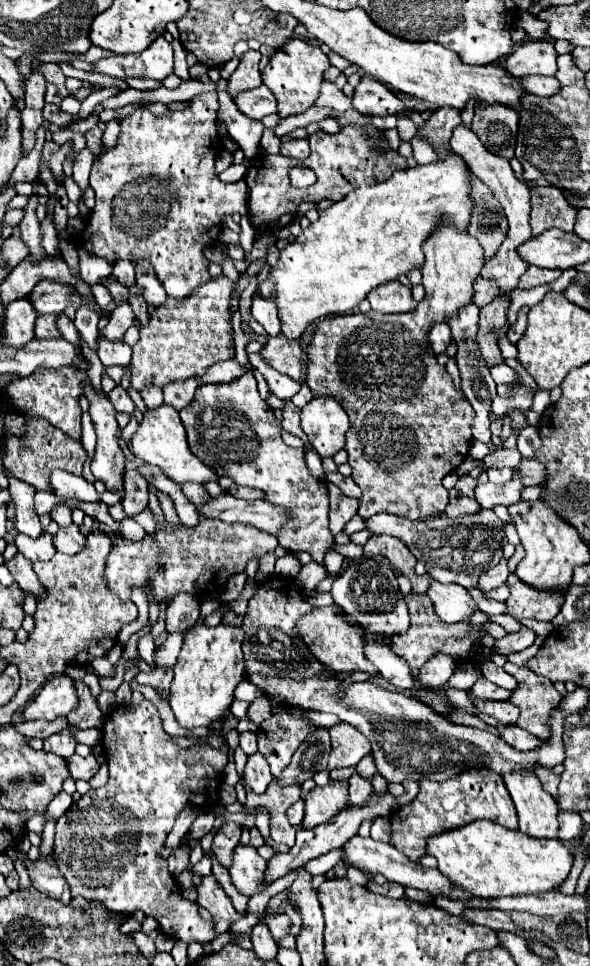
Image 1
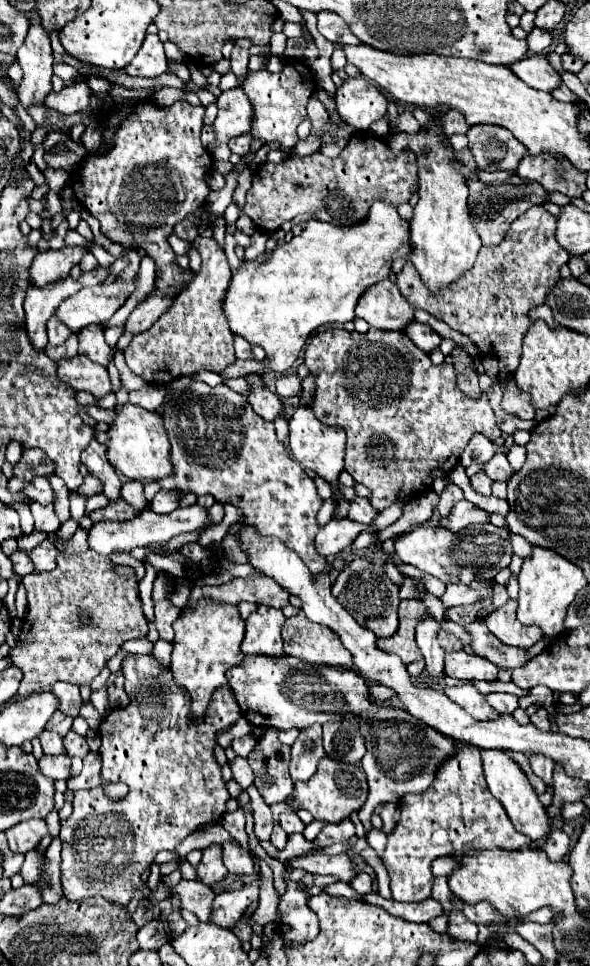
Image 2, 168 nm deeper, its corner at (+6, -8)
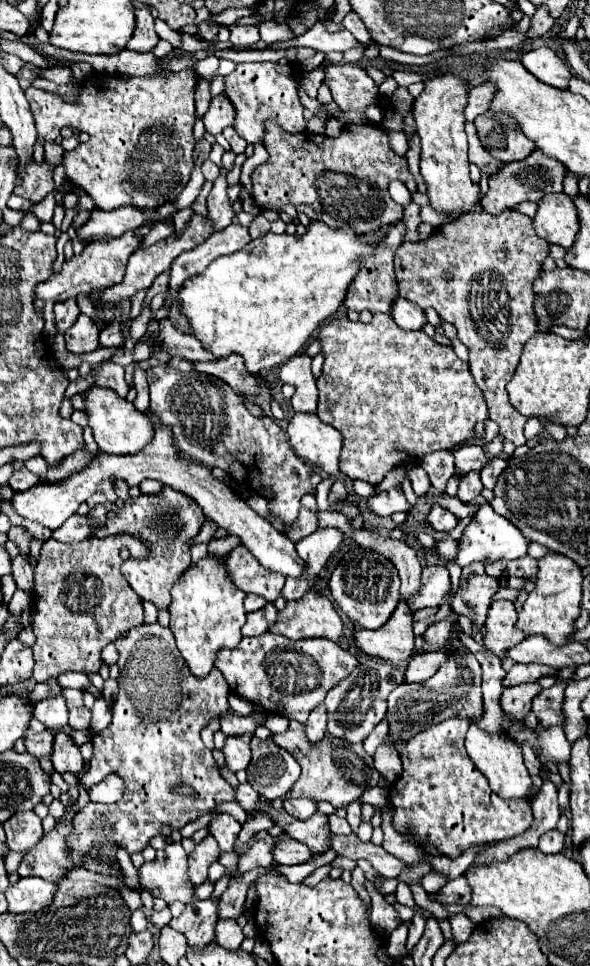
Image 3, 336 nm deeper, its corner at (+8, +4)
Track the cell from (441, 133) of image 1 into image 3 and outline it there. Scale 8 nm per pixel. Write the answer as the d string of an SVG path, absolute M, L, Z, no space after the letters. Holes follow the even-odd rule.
M488 82L472 88L468 92L468 104L464 108L466 120L474 120L478 114L484 114L488 110L488 102L490 102L490 98L492 98L494 92L496 92L494 84L488 84Z

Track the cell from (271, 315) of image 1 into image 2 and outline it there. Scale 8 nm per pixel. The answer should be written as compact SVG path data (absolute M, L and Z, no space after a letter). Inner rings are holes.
M236 359L233 364L230 364L230 366L224 368L224 370L220 370L218 374L220 374L222 378L230 380L230 378L246 376L246 374L252 374L252 372L260 372L260 374L264 374L264 372L266 372L266 366L268 366L268 360L258 361L256 359Z

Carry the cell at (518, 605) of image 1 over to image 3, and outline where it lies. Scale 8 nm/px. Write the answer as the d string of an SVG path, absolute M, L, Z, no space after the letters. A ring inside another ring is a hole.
M498 600L492 602L486 618L486 636L484 636L484 646L494 652L496 656L504 658L504 652L524 640L522 632L516 628L516 608L510 600Z

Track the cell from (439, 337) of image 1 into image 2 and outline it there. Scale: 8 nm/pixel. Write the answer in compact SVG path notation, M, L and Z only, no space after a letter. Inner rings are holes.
M412 320L406 328L404 328L404 334L424 352L432 352L434 348L440 346L440 336L428 326L428 324L420 324L416 320Z

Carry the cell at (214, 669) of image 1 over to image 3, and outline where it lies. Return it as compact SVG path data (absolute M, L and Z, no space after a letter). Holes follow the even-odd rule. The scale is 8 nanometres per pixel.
M206 556L204 560L200 560L198 564L194 564L192 568L188 568L182 574L182 580L172 588L172 604L170 604L170 630L176 638L176 646L182 654L182 658L186 660L190 672L198 678L204 678L210 674L210 670L214 668L214 660L218 650L222 648L236 648L242 640L240 628L246 622L246 610L244 610L244 592L238 590L232 580L226 576L226 568L224 564L218 564L218 556Z

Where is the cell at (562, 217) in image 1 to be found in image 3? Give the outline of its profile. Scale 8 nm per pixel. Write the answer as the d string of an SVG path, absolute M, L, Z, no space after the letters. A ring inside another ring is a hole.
M506 210L498 216L486 212L470 212L446 226L438 226L434 236L422 242L402 242L394 254L394 272L398 278L398 292L402 298L418 304L420 308L434 308L440 318L454 324L460 342L470 350L470 372L482 388L490 420L500 424L504 438L522 446L526 442L522 430L526 418L510 404L506 384L514 376L520 360L522 346L538 330L534 316L534 290L532 284L542 272L542 262L550 254L550 242L534 232L534 220L518 210Z

